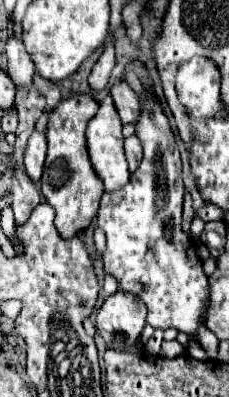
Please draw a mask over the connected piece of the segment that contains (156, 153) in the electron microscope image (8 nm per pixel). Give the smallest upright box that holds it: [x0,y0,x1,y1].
[97,94,209,338]

